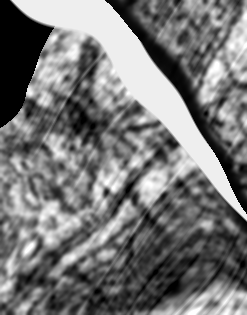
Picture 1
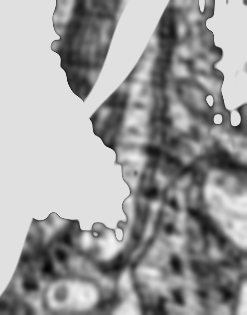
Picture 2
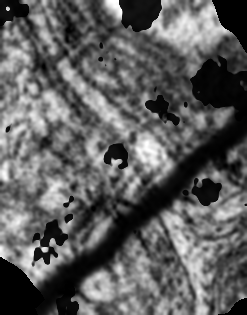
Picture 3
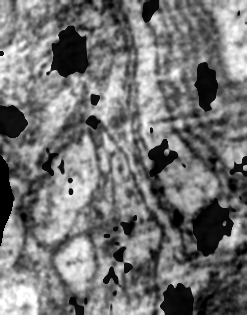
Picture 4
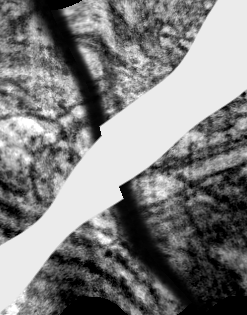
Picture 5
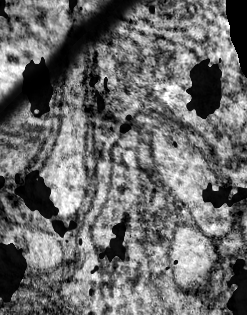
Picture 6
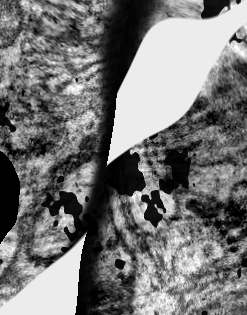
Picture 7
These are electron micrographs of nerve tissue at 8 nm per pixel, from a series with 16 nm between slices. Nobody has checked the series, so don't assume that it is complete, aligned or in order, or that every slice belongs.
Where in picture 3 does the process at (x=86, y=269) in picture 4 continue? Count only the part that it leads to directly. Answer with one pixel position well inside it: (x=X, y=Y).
(x=98, y=289)

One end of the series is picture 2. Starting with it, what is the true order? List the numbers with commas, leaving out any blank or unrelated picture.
2, 6, 4, 7, 5, 3, 1

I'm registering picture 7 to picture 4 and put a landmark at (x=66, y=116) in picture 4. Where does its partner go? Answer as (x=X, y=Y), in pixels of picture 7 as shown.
(x=87, y=135)

